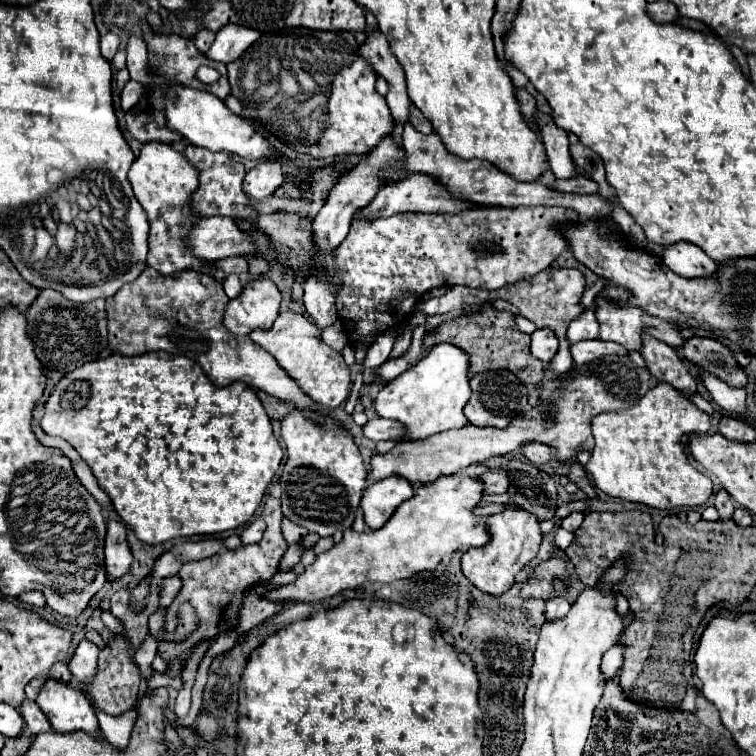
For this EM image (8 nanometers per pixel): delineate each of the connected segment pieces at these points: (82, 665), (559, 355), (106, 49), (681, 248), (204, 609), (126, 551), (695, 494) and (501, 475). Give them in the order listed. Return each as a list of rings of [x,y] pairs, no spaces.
[[[82,640],[76,652],[72,656],[72,660],[68,662],[68,668],[74,680],[82,682],[82,684],[90,684],[96,676],[96,668],[98,668],[98,646],[90,640]]]
[[[559,345],[556,355],[550,362],[550,367],[557,375],[561,375],[573,366],[569,345]]]
[[[108,32],[108,34],[104,34],[102,38],[100,38],[100,50],[102,50],[102,56],[104,58],[108,58],[108,60],[112,60],[114,58],[114,54],[116,54],[116,50],[118,50],[118,36],[114,34],[114,32]]]
[[[676,242],[676,244],[664,246],[662,260],[672,272],[686,276],[686,278],[710,276],[710,272],[718,268],[716,262],[710,256],[706,256],[702,248],[690,242]]]
[[[270,496],[264,504],[262,510],[262,518],[266,522],[266,532],[262,536],[262,540],[258,544],[248,544],[248,546],[240,546],[236,550],[224,550],[220,554],[214,554],[206,560],[194,560],[194,562],[186,562],[178,576],[182,578],[182,590],[178,592],[178,596],[174,598],[174,602],[168,606],[168,614],[166,614],[166,632],[174,632],[178,626],[178,610],[184,602],[190,602],[196,610],[196,616],[200,618],[198,628],[182,642],[160,642],[158,644],[158,652],[164,660],[170,658],[186,658],[190,648],[196,646],[200,640],[214,640],[218,634],[228,632],[236,626],[236,612],[240,608],[242,602],[242,594],[250,588],[250,584],[258,582],[260,578],[272,578],[278,572],[280,560],[288,548],[286,540],[282,538],[280,532],[280,522],[284,518],[282,508],[280,508],[280,498]]]
[[[106,518],[106,542],[104,542],[104,564],[112,578],[120,578],[132,564],[132,554],[126,540],[126,526],[120,520]]]
[[[656,384],[634,406],[620,412],[602,412],[592,418],[592,434],[596,446],[592,458],[586,464],[586,472],[592,474],[594,484],[608,496],[616,496],[630,502],[640,502],[654,508],[696,508],[702,506],[712,494],[712,480],[692,468],[686,452],[680,446],[680,436],[686,432],[704,434],[710,430],[710,416],[696,408],[682,392],[670,384]]]
[[[486,472],[480,476],[484,484],[484,494],[504,494],[508,488],[508,476],[506,472]]]

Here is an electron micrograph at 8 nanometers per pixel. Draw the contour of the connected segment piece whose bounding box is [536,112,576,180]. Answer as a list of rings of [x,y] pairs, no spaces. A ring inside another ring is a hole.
[[[536,112],[536,122],[542,128],[542,142],[546,148],[546,156],[548,156],[548,164],[550,170],[554,172],[554,176],[558,180],[570,180],[576,176],[576,168],[574,168],[574,160],[570,156],[570,142],[568,142],[568,134],[558,128],[552,120],[552,116]]]

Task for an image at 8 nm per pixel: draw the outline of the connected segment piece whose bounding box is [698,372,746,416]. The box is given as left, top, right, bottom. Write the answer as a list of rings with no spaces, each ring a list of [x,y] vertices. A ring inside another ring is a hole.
[[[698,372],[698,376],[704,380],[706,388],[710,390],[712,400],[722,406],[726,412],[736,412],[740,416],[746,414],[746,388],[732,388],[718,380],[716,376],[710,376],[708,372]]]

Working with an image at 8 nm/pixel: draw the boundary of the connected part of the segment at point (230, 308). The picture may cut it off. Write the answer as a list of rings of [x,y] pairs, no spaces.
[[[268,276],[248,282],[224,308],[224,326],[234,336],[246,336],[254,328],[270,328],[278,316],[280,290]]]

